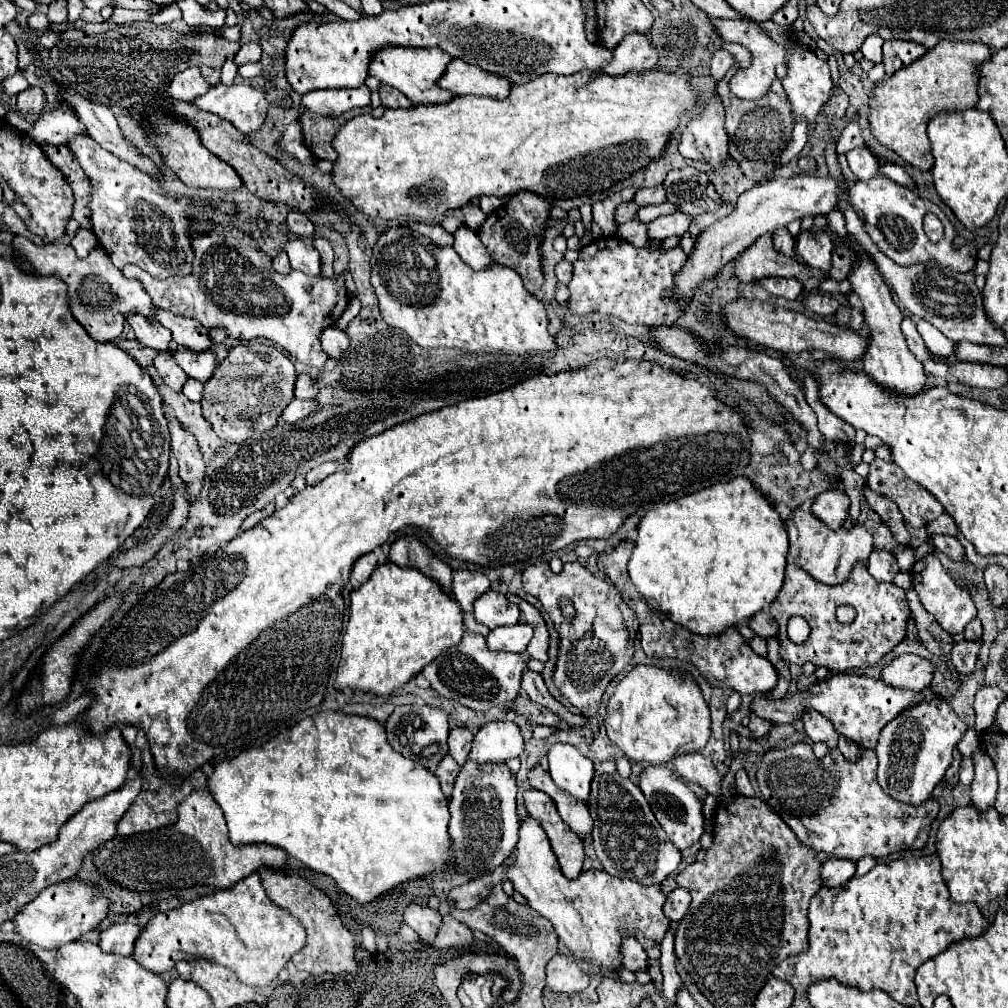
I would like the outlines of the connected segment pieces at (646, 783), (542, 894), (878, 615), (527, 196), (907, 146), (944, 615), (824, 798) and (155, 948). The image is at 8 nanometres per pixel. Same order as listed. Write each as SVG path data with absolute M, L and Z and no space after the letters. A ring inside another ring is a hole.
M649 765L649 767L645 767L645 771L641 773L639 779L641 779L639 787L641 787L643 795L647 797L647 801L651 803L651 809L653 809L657 821L661 823L663 831L671 839L671 843L681 851L695 845L703 835L703 825L705 825L701 799L685 785L685 781L681 781L679 775L675 775L665 765Z
M525 817L519 827L519 841L511 855L495 871L487 871L479 879L453 887L449 893L449 905L455 909L473 909L487 897L487 891L497 883L511 881L529 905L539 911L555 929L559 939L569 947L577 959L589 959L599 967L607 967L611 973L621 965L619 943L625 935L639 939L647 949L663 941L671 921L663 915L665 895L659 887L645 887L631 879L611 877L605 871L585 871L577 879L567 879L559 871L557 857L549 845L549 839L537 819Z
M789 563L779 597L775 599L775 603L771 603L771 615L779 623L779 653L785 663L805 665L807 661L811 661L817 667L827 667L833 673L843 673L847 669L863 669L875 665L895 645L899 645L907 635L907 621L911 617L911 611L905 591L895 583L877 583L869 575L865 565L855 567L849 583L829 587L815 581L797 563ZM839 605L855 607L857 617L851 625L843 625L835 619L835 609ZM791 615L801 615L811 625L811 635L801 645L795 645L787 637L787 621Z
M519 191L511 195L503 207L493 211L477 231L481 241L489 247L493 261L515 269L521 275L523 285L529 293L535 293L543 285L539 245L543 239L543 229L547 227L549 219L551 219L551 203L545 197L533 195L531 191Z
M939 43L939 47L933 47L927 51L919 61L913 61L911 65L899 69L895 75L883 79L881 83L875 85L871 91L869 99L869 125L871 125L871 135L889 151L897 153L905 163L919 171L929 171L931 169L931 147L927 143L927 123L937 115L939 111L963 111L971 109L975 105L975 71L973 67L991 57L991 51L987 47L979 47L977 43Z
M929 553L927 557L919 559L915 565L913 565L913 571L911 571L911 577L913 577L913 587L923 603L923 607L935 615L935 619L939 621L939 625L949 631L949 633L961 633L965 629L965 625L977 615L975 611L975 605L971 601L971 595L957 587L955 581L947 575L947 571L943 569L939 557L935 553Z
M809 743L769 749L757 767L757 783L765 803L779 813L803 845L851 861L865 855L879 859L897 851L923 849L929 825L939 811L935 799L911 807L883 793L877 783L877 755L867 749L855 763L849 763L839 749L817 759Z
M253 873L231 889L219 889L179 909L157 913L141 931L133 959L159 975L183 959L215 961L235 971L241 983L267 987L303 945L305 929L299 919L267 897L259 875Z

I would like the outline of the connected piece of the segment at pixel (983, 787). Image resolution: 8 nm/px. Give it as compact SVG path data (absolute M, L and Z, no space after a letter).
M983 751L973 753L975 761L975 779L971 783L971 807L977 811L987 811L995 803L997 795L997 775L993 763L983 755Z

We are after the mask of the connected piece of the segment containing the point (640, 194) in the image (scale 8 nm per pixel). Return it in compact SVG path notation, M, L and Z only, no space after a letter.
M663 185L641 189L641 191L637 191L637 195L635 195L635 203L639 203L641 207L643 207L643 205L663 203L663 201L665 201L665 187L663 187Z

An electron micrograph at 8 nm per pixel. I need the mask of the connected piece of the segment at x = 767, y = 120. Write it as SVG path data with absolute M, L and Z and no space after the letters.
M776 77L771 89L767 91L767 95L757 99L757 101L745 101L745 99L735 97L729 89L729 79L723 79L717 85L717 93L721 95L725 111L727 111L727 121L725 123L727 123L727 133L731 137L729 155L739 163L741 171L747 177L751 177L757 183L765 181L769 171L779 167L777 161L779 161L781 149L785 147L785 143L789 141L791 131L793 131L791 109L787 105L787 101L783 99L781 81Z

